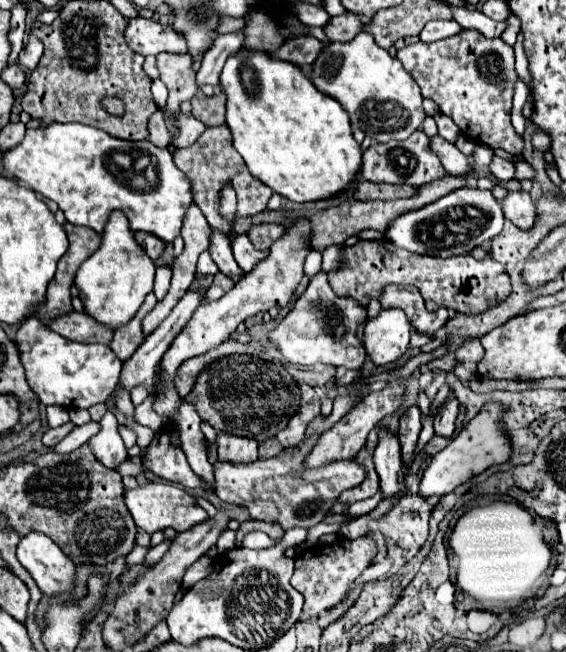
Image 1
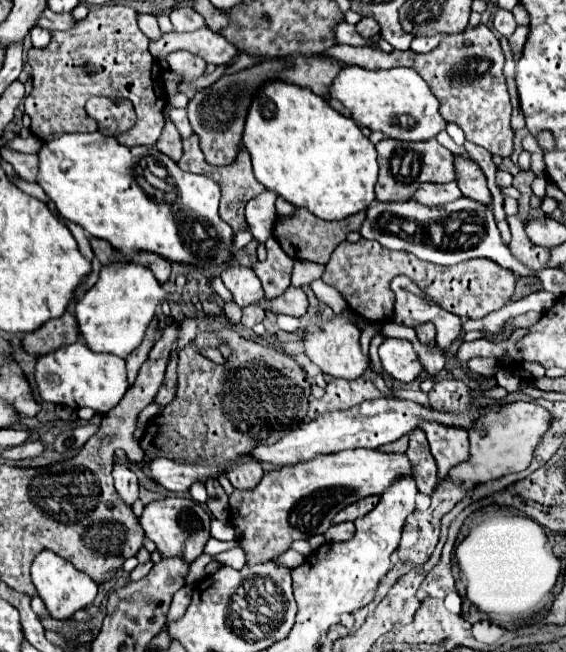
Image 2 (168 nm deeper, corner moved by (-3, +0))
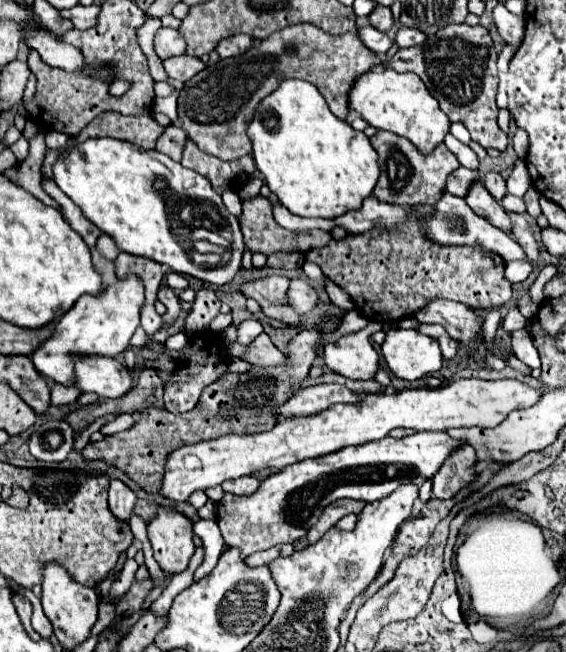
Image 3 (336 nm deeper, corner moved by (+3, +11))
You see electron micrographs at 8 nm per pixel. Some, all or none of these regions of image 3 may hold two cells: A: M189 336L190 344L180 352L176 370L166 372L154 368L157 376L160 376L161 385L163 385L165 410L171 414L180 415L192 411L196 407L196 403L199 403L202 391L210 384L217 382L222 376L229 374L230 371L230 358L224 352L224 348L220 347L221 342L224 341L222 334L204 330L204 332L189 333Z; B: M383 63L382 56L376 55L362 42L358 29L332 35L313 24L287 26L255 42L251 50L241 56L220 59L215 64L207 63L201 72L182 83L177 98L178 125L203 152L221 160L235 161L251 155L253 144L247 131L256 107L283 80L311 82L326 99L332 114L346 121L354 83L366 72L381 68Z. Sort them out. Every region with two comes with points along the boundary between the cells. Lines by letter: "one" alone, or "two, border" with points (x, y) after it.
A: one
B: one

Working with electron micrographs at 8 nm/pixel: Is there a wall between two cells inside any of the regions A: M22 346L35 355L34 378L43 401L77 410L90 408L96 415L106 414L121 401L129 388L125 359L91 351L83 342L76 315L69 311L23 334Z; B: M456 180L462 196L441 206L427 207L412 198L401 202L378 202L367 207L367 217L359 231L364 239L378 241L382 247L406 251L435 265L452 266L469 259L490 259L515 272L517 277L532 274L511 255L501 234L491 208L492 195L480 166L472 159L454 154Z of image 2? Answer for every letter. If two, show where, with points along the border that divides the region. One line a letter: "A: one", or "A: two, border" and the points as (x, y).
A: two, border (82, 342), (76, 341), (62, 345), (55, 350), (35, 357)
B: two, border (462, 196), (465, 195), (490, 205)

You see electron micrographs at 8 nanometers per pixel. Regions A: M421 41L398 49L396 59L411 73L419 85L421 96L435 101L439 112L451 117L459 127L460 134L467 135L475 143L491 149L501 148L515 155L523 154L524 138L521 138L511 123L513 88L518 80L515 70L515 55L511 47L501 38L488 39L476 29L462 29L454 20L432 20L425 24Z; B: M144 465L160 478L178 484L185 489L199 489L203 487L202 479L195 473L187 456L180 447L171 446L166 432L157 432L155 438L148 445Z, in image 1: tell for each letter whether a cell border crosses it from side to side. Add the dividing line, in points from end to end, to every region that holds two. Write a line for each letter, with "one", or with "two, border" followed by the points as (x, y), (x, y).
A: two, border (462, 30), (454, 35), (432, 42), (420, 42)
B: one

